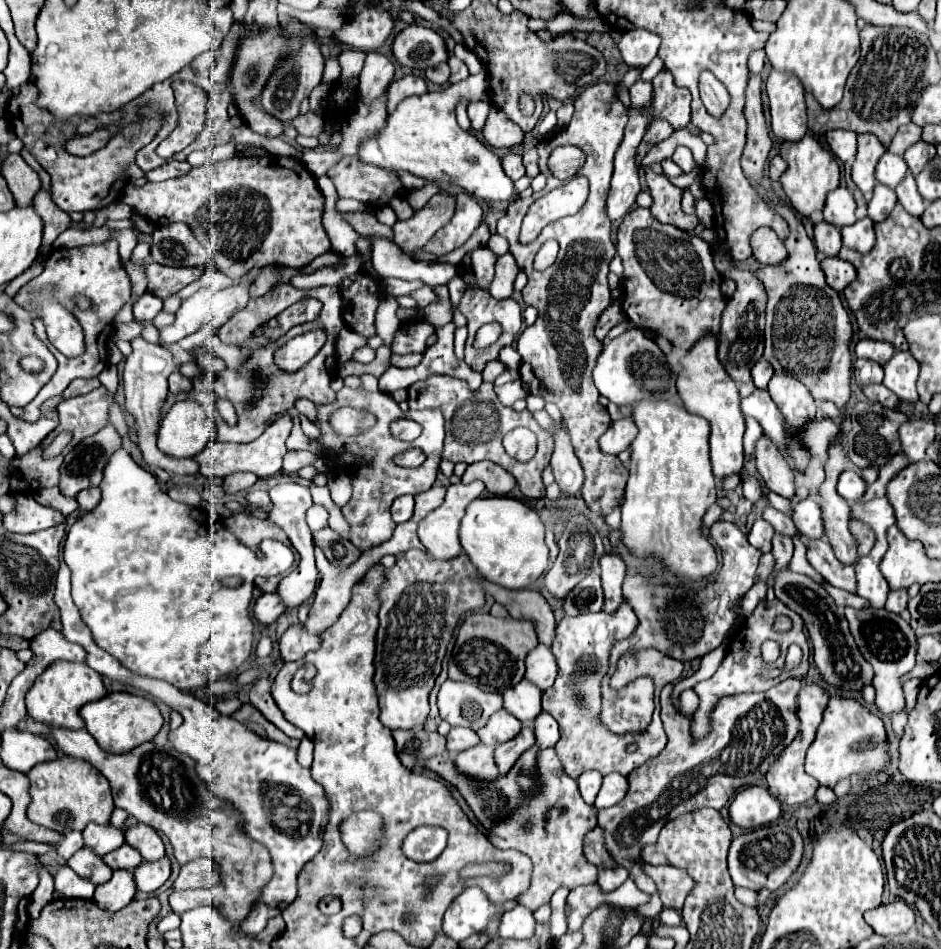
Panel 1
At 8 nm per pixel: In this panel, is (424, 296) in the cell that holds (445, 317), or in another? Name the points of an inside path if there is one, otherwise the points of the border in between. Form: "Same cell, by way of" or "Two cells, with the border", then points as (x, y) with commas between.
Two cells, with the border (420, 309), (436, 300), (432, 287)

